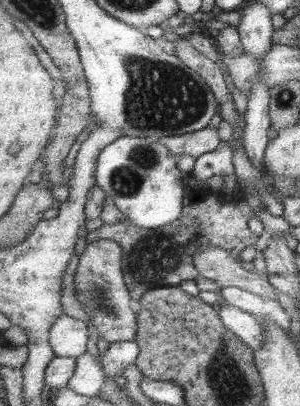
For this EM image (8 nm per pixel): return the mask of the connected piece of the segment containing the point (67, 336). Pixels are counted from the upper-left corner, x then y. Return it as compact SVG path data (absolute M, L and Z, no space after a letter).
M61 313L50 333L50 344L56 356L77 358L87 352L87 342L89 342L87 324L83 320Z

